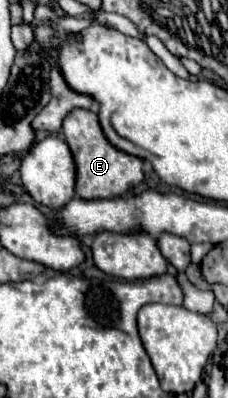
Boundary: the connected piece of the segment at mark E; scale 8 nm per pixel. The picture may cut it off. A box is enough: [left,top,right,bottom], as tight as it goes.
[63,108,143,200]

